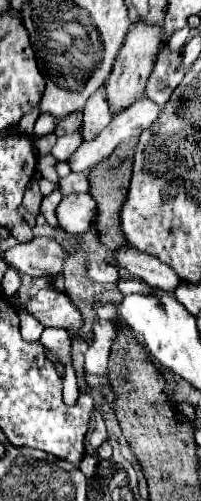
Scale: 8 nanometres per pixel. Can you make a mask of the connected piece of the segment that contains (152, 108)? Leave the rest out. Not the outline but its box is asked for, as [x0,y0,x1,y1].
[67,95,161,173]

